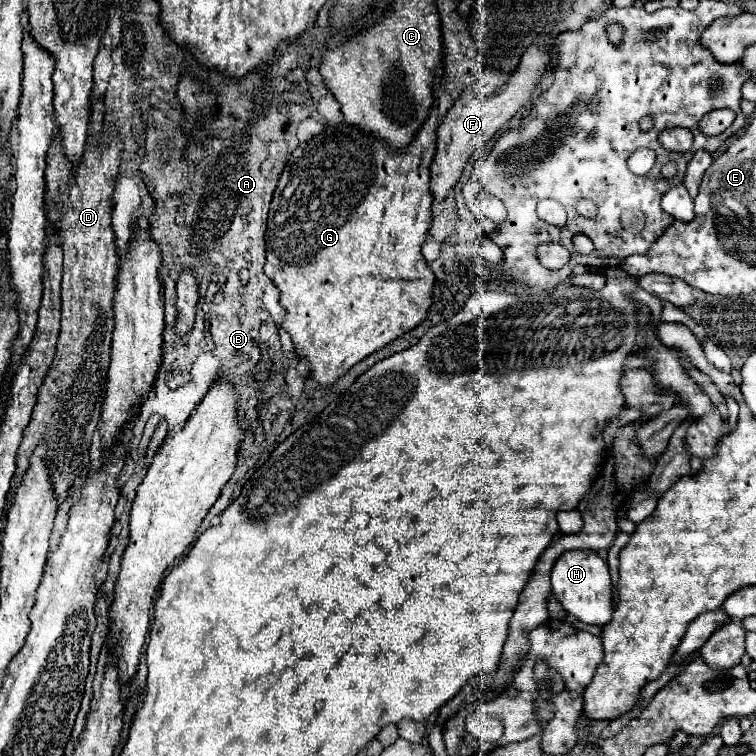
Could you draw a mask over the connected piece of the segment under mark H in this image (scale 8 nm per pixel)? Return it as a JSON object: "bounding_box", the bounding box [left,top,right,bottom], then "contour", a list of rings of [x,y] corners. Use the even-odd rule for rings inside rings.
{"bounding_box":[552,550,612,626],"contour":[[[568,550],[552,568],[552,592],[564,610],[586,624],[604,626],[612,616],[612,582],[608,564],[592,550]]]}

